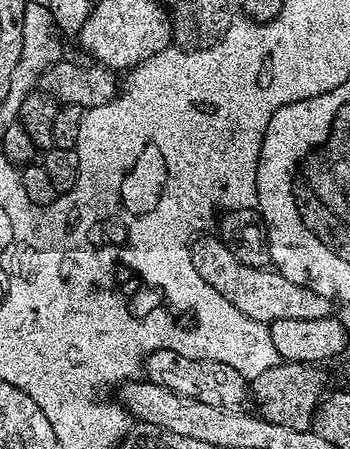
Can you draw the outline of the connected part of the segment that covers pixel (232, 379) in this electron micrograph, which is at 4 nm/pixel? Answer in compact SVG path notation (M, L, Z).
M174 350L151 352L143 363L143 374L148 381L163 388L171 388L171 392L182 394L191 400L203 400L203 404L215 404L215 408L224 410L242 409L251 394L250 383L239 372L235 372L231 364L183 356Z

